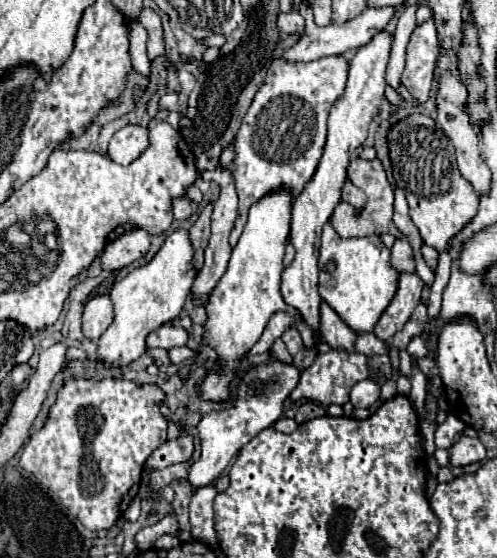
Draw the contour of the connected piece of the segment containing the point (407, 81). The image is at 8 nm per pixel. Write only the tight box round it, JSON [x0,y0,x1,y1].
[402,20,438,102]

